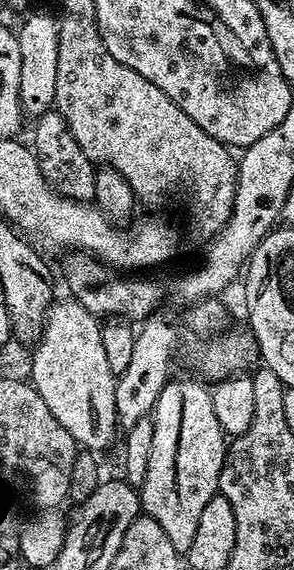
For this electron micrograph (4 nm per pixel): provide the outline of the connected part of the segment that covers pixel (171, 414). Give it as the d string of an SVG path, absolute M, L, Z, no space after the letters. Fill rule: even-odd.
M198 377L171 378L156 401L152 418L152 457L148 457L148 473L140 488L140 507L164 529L172 549L184 553L192 549L204 505L219 494L218 478L226 460L228 436L216 421L211 388Z

